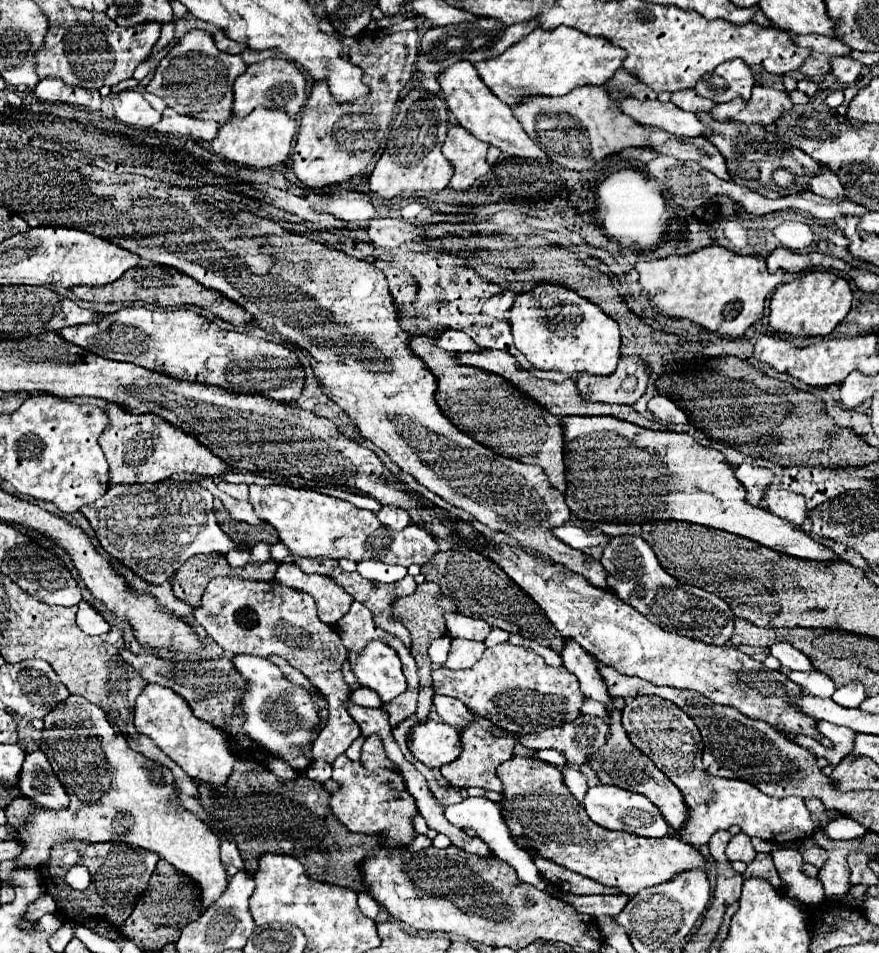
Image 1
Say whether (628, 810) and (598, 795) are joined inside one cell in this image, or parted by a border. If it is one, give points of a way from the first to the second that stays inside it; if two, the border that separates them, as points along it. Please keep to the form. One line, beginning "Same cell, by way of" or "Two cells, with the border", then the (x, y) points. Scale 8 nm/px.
Same cell, by way of (622, 811)

